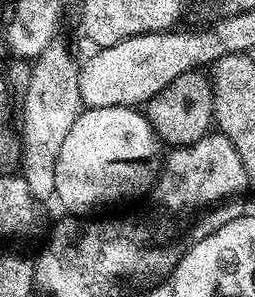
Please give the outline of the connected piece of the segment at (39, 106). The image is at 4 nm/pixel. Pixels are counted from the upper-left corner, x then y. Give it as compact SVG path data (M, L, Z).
M50 45L39 53L25 97L21 99L21 130L23 140L20 174L29 185L30 193L38 201L51 199L56 187L56 163L69 129L83 110L80 99L78 73L80 66L58 45Z

